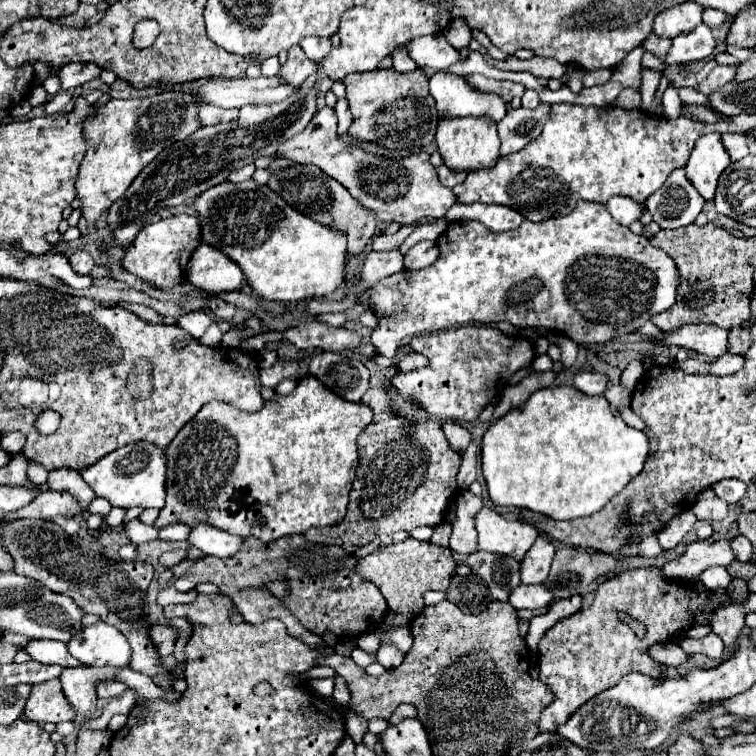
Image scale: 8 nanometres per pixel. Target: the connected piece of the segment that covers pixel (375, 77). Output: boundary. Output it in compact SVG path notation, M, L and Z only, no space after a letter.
M393 68L355 72L343 82L347 86L347 102L353 112L353 124L349 128L351 138L377 142L395 150L417 150L435 140L439 118L427 88L427 76L421 68L405 74Z

